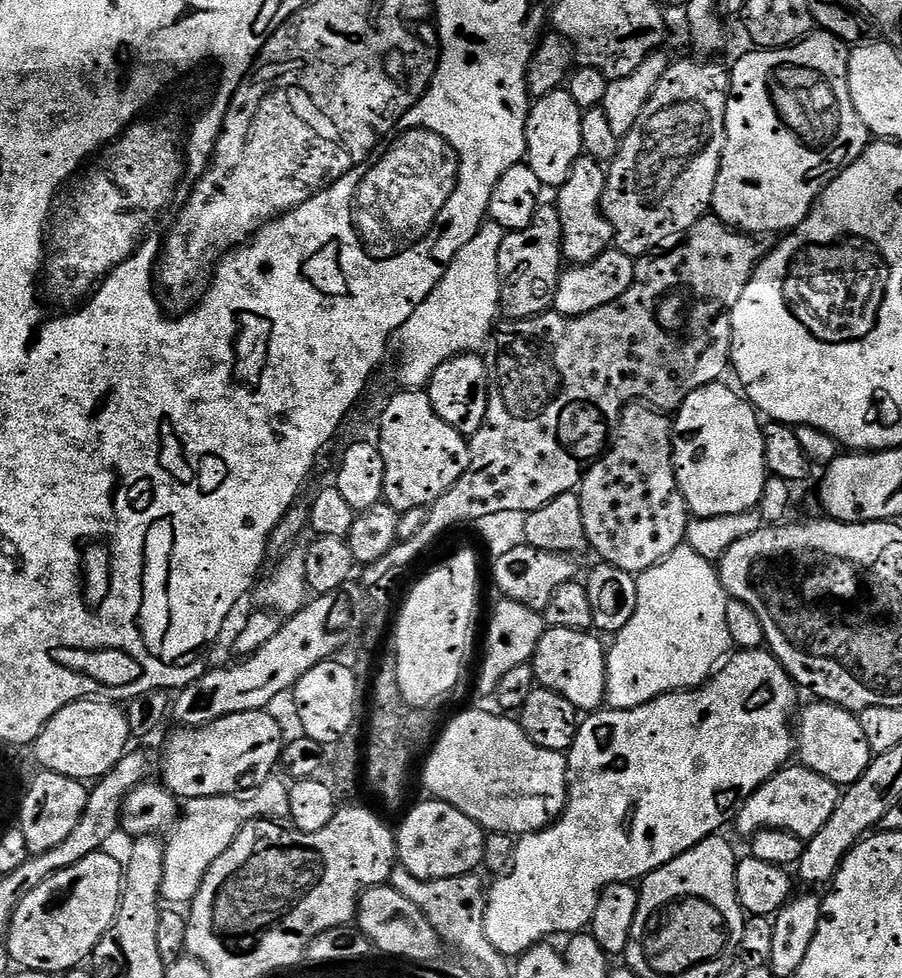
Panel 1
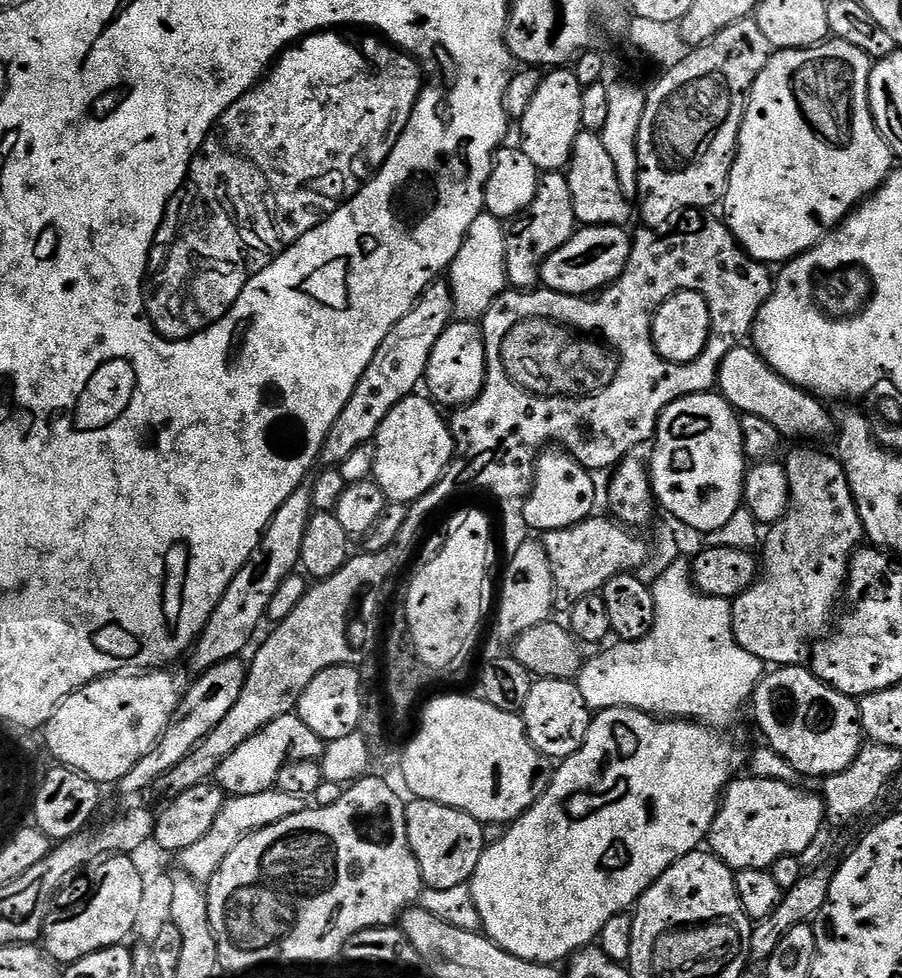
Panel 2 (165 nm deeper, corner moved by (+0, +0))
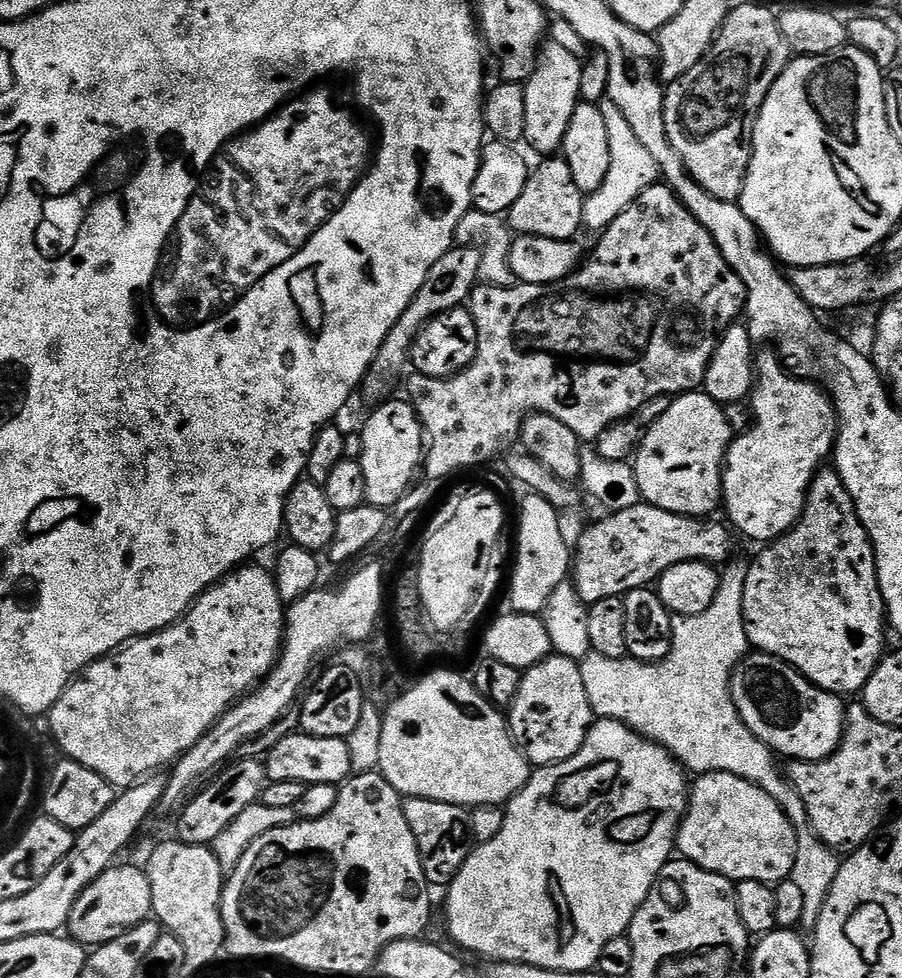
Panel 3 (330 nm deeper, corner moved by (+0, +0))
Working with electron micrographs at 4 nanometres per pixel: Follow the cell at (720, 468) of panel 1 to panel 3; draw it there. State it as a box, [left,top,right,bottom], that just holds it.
[634,390,734,517]

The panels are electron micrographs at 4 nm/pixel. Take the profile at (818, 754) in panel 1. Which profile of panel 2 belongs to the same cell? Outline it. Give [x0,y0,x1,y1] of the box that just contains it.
[750,666,862,778]

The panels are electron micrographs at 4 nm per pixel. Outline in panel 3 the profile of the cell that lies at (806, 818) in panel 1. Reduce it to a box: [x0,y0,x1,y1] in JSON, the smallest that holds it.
[675,772,796,886]

